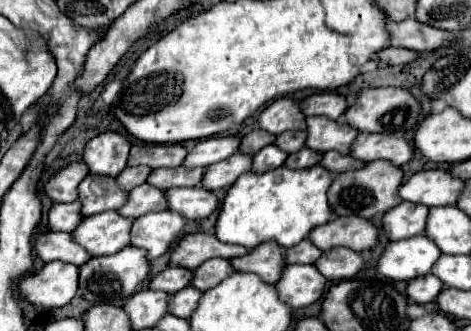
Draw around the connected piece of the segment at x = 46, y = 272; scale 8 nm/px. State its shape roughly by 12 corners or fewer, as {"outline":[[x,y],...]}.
{"outline":[[52,261],[22,279],[22,299],[56,309],[78,291],[80,267]]}

